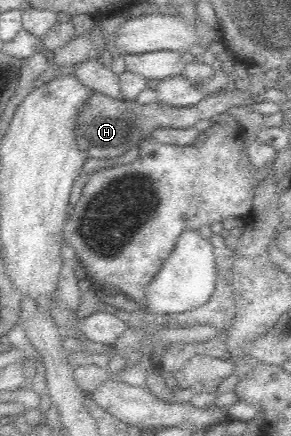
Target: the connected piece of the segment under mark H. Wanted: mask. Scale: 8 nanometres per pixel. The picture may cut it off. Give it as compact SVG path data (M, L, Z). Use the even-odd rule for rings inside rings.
M249 90L207 93L204 100L192 107L172 107L158 100L152 104L140 105L135 101L116 100L104 94L94 93L80 112L75 129L79 148L87 154L86 158L104 158L114 162L126 150L138 147L145 139L151 137L156 129L178 129L196 127L198 122L210 120L215 114L227 113L234 106L251 108L256 102L263 100L255 97Z

